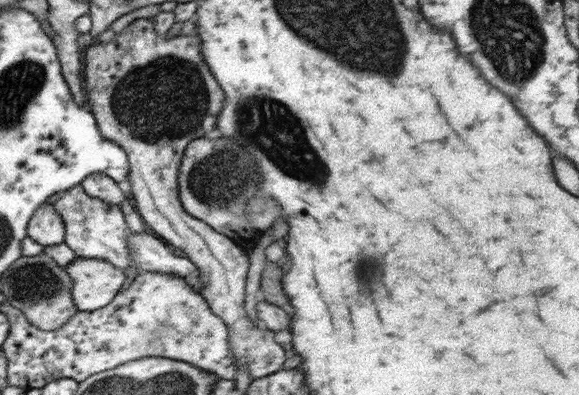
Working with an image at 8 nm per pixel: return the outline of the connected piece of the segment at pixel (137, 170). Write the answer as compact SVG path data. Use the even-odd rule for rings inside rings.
M139 19L130 23L115 41L88 47L83 55L85 63L86 106L95 116L101 135L117 143L127 153L128 181L131 185L137 211L161 239L172 248L187 252L198 269L198 279L203 289L200 295L207 301L210 310L223 320L228 329L228 344L234 353L236 369L247 369L253 379L261 379L282 369L285 350L275 342L273 330L259 329L245 312L245 279L249 269L249 254L229 236L215 231L203 220L191 217L181 205L178 190L178 167L190 141L201 138L216 128L217 115L223 109L224 95L221 85L203 60L201 40L181 33L167 40L167 34L155 32L152 19Z

